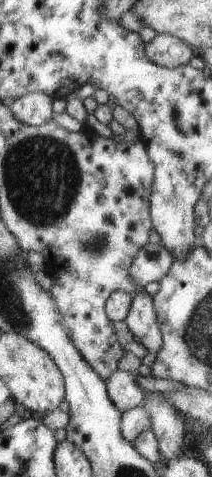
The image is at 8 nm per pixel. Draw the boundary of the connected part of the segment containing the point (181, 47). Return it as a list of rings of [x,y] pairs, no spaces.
[[[166,33],[157,34],[144,48],[149,62],[167,69],[188,64],[188,60],[196,53],[183,40]]]

